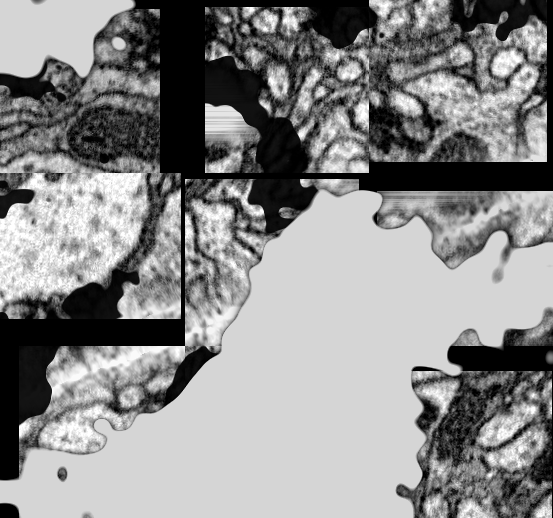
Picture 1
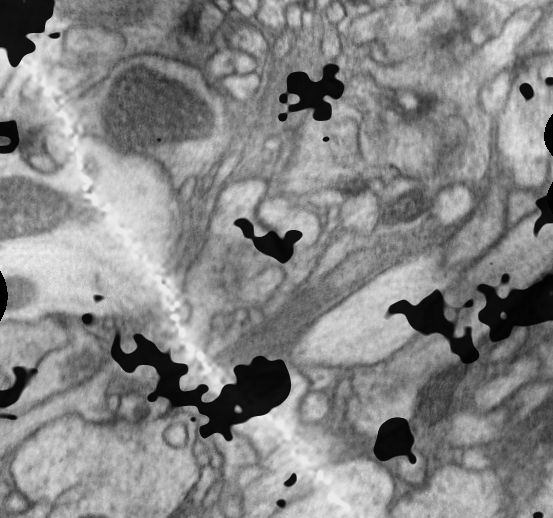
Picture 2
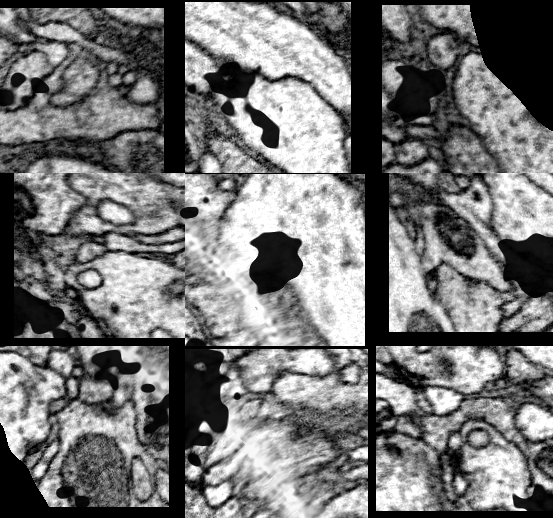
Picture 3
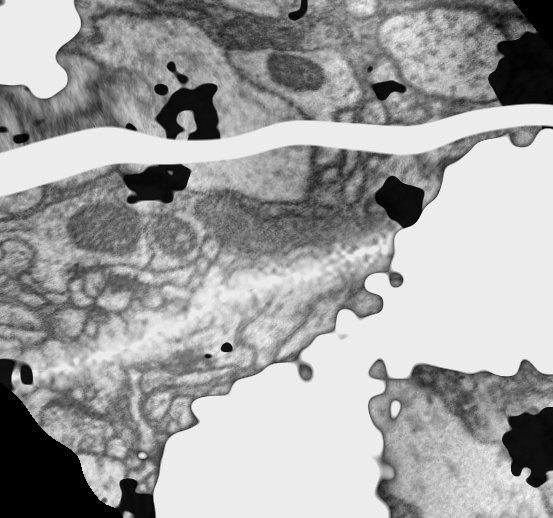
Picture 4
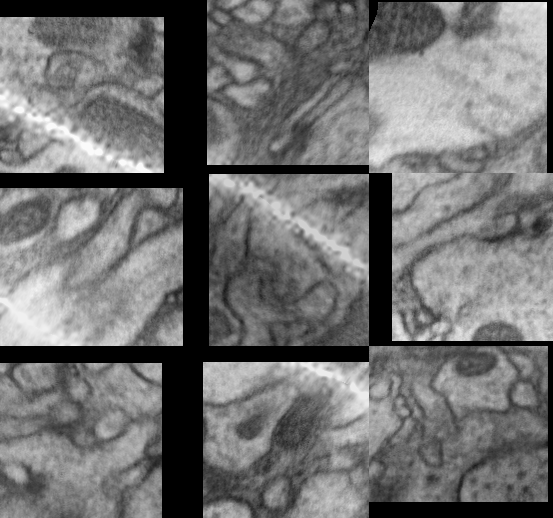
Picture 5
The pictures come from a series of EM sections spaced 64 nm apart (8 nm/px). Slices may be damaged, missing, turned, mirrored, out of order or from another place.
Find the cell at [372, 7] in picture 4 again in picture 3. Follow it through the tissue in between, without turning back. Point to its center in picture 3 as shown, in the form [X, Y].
[443, 48]

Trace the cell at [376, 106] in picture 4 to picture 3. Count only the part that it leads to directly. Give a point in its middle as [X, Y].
[409, 152]

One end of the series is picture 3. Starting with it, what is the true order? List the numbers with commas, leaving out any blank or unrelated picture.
3, 2, 5, 1, 4

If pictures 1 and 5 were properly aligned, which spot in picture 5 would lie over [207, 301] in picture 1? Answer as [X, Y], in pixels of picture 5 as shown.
[248, 300]

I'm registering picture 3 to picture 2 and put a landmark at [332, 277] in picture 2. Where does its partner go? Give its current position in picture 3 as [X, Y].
[72, 22]

